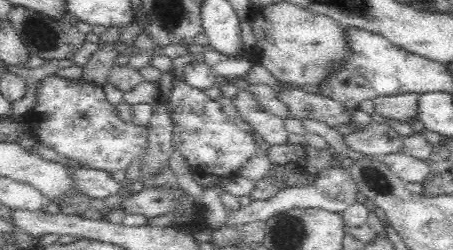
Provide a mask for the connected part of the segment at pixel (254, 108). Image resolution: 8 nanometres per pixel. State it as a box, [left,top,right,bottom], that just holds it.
[232,89,287,145]

